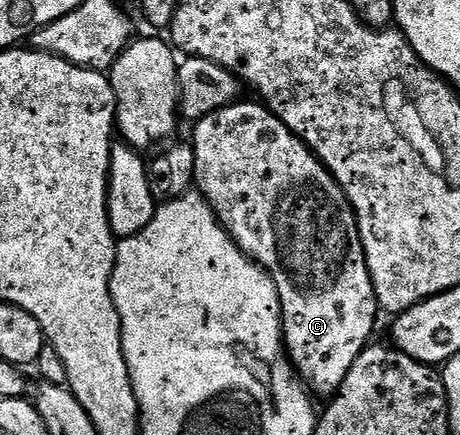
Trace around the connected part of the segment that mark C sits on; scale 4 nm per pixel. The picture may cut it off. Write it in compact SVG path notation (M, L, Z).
M238 102L226 108L220 108L204 116L202 120L196 121L194 128L197 129L194 130L193 137L191 137L195 154L195 184L211 206L211 210L217 215L219 223L227 229L229 236L243 250L243 254L247 254L247 258L251 258L264 272L268 272L270 278L275 282L281 299L281 322L285 338L285 351L293 363L293 367L297 369L298 377L314 393L321 392L324 388L335 390L343 382L343 378L347 378L347 370L351 370L351 366L355 366L355 358L359 358L361 351L370 347L372 340L369 339L373 336L373 327L377 324L377 316L379 317L373 279L365 261L357 215L353 212L347 194L343 194L339 182L335 182L335 178L323 166L321 159L274 112L269 111L264 103L245 103Z

